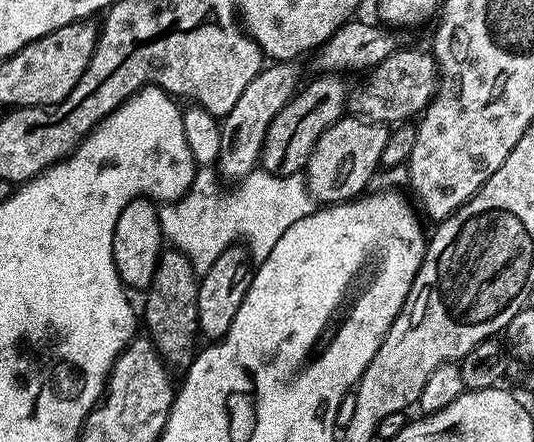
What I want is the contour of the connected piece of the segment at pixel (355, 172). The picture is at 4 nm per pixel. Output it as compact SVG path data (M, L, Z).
M353 114L343 115L342 119L324 130L304 169L306 185L310 187L315 201L329 206L363 195L371 187L369 184L374 171L379 171L381 154L389 136L387 125L375 124Z

